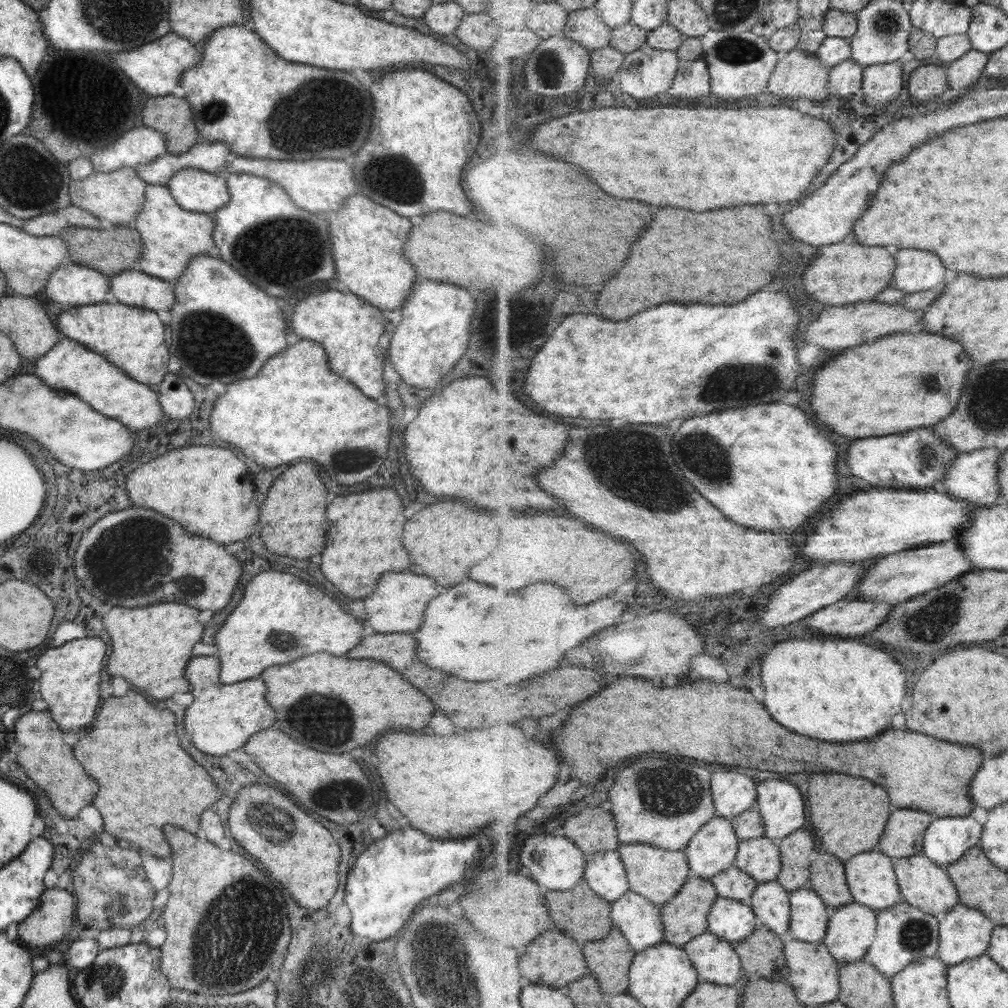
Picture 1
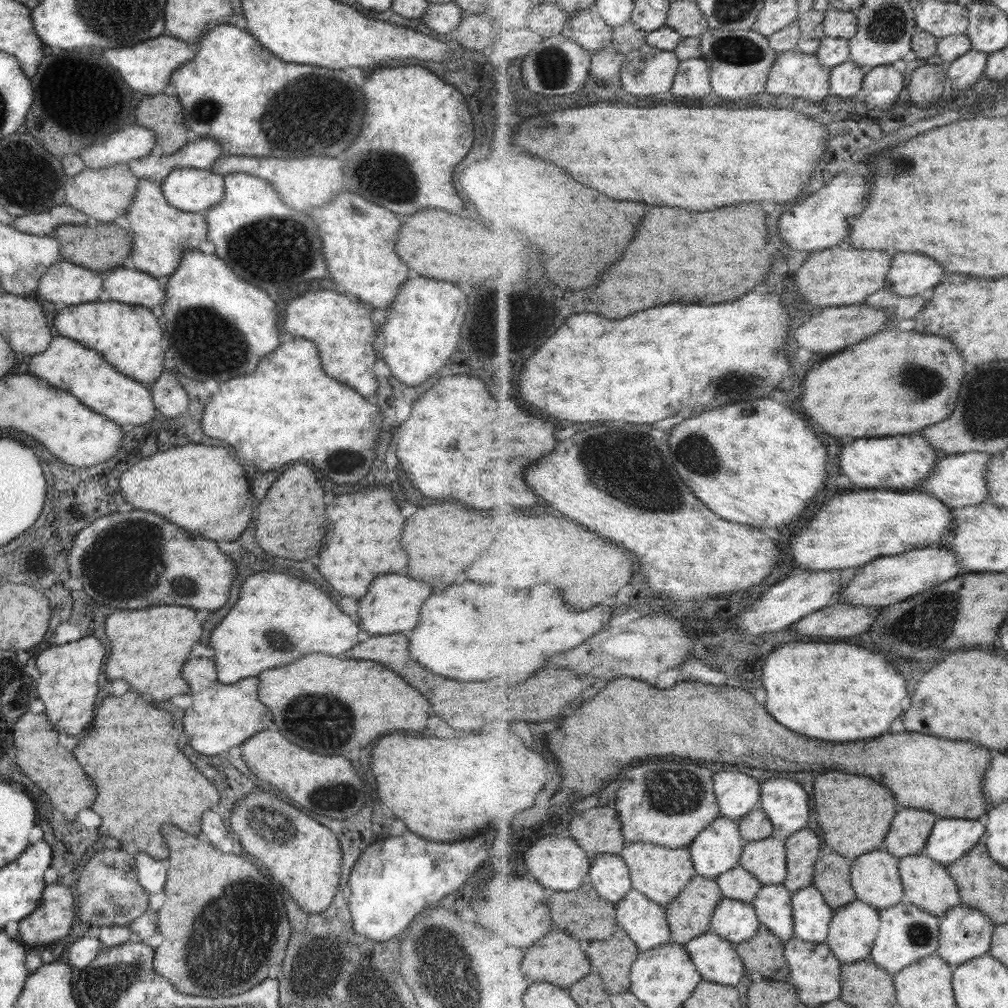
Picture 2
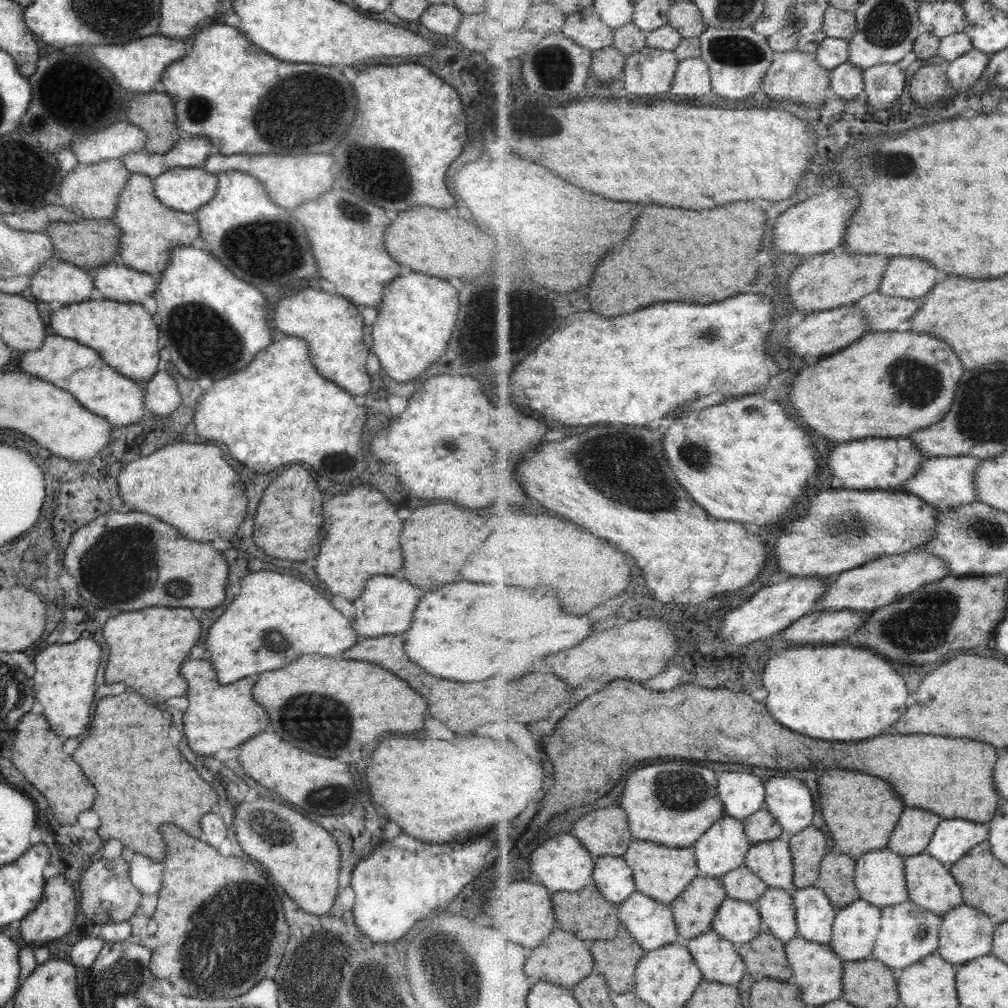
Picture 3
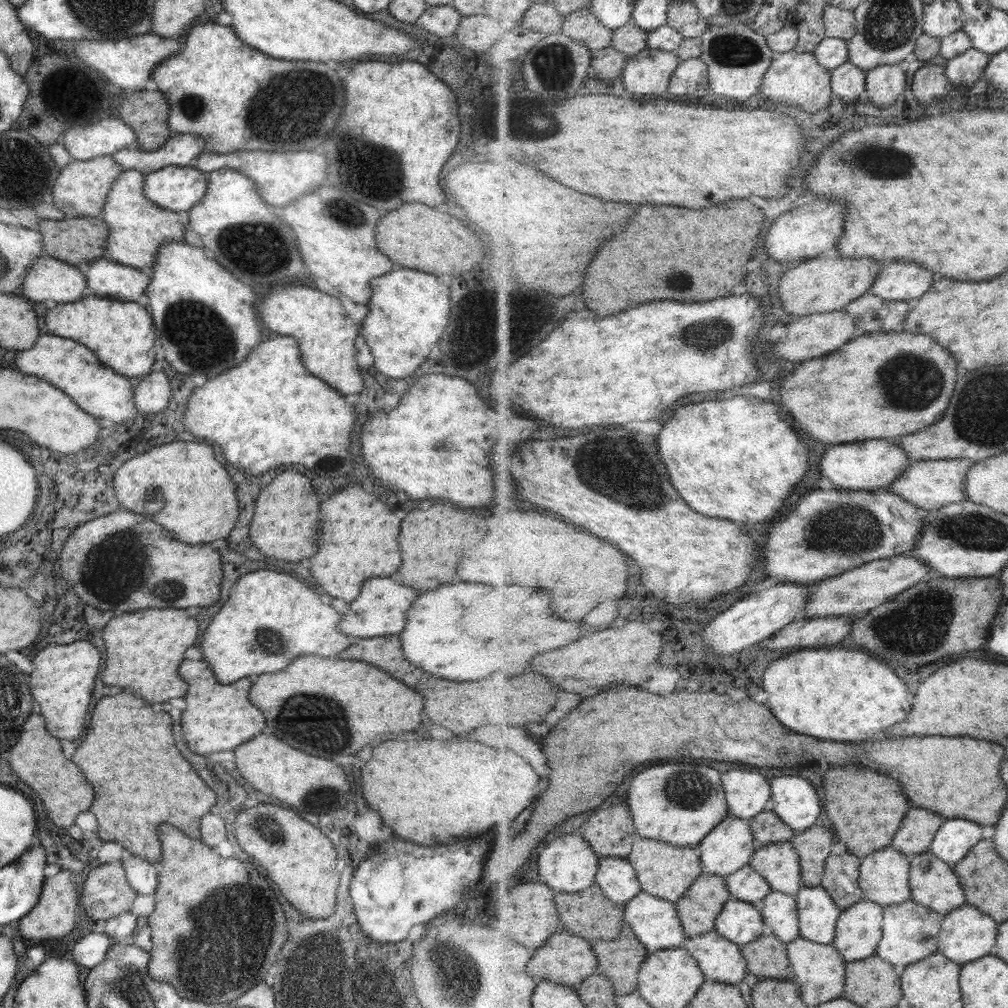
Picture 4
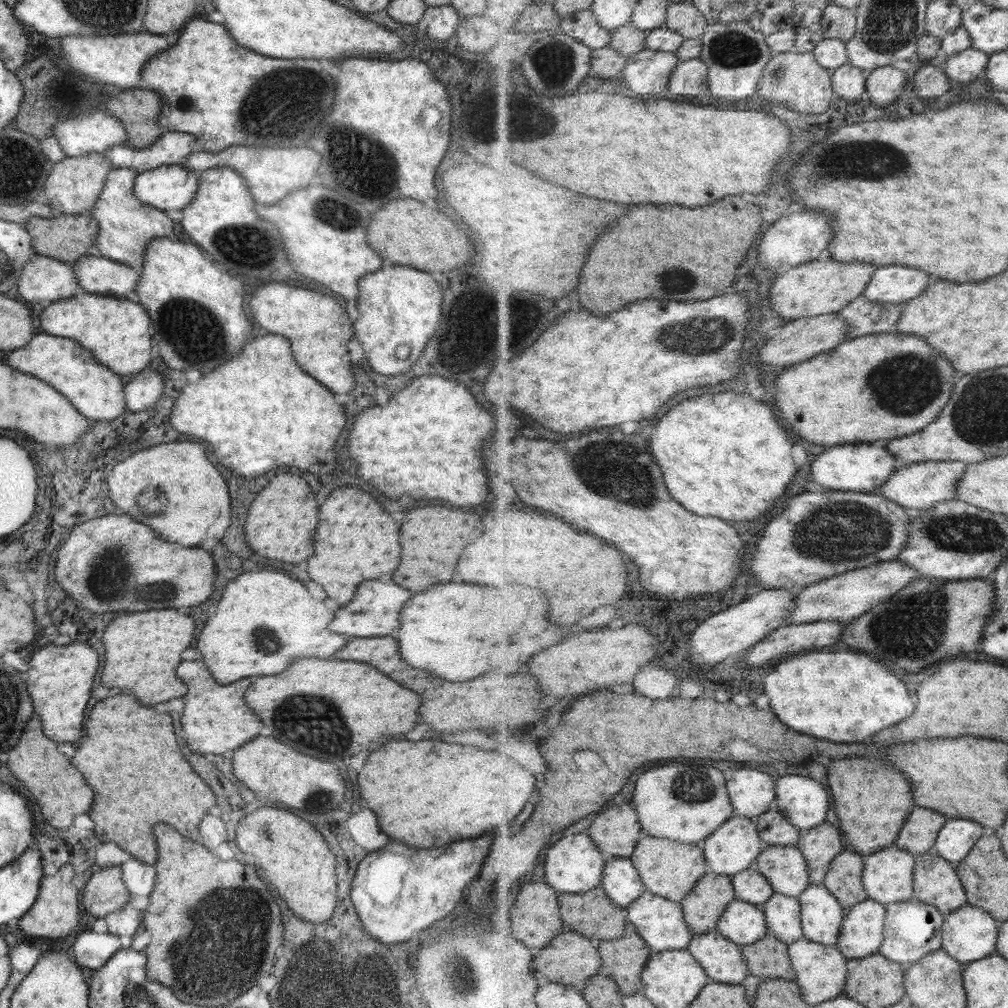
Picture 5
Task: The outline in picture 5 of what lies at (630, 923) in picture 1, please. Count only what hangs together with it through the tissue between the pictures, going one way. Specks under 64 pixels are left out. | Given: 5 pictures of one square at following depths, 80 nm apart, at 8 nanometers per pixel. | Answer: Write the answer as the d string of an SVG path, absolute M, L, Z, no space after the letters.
M645 891L628 909L629 920L636 926L645 942L652 947L653 953L687 949L693 942L693 937L696 936L688 925L681 902Z

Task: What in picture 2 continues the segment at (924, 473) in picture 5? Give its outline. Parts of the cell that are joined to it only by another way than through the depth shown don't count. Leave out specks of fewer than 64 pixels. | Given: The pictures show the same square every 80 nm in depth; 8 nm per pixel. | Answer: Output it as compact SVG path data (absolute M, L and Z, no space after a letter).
M986 452L941 456L940 462L934 466L928 480L921 482L917 491L932 494L953 509L991 502L992 494L988 487L990 460L992 460L992 454Z

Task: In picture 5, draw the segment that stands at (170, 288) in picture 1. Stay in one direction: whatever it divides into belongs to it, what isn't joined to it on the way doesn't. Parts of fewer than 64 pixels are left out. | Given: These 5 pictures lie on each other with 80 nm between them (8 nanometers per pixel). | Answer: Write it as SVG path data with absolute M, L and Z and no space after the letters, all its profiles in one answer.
M96 253L82 256L71 264L79 291L123 298L135 292L140 273Z

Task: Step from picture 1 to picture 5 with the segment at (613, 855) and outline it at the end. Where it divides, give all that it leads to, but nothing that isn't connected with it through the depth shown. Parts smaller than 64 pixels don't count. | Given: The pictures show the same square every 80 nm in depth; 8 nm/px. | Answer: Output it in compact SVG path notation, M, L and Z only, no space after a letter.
M615 857L607 862L601 882L610 899L629 908L647 891L640 871L631 857Z

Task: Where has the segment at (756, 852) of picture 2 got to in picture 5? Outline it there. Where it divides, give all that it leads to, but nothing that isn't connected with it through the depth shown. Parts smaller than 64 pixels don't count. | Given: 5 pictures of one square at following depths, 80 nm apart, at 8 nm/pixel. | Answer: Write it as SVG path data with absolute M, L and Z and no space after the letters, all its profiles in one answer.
M796 845L765 846L755 867L764 874L777 893L799 898L811 886L808 859Z

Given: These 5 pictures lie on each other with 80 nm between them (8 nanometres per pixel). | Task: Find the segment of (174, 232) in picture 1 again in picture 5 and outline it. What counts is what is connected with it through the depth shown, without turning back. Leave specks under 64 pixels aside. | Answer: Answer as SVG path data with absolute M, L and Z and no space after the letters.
M112 167L105 179L99 199L90 212L98 222L97 237L94 239L94 253L113 262L131 266L134 271L142 271L142 254L150 240L170 238L173 222L164 211L142 204L133 196L133 170Z

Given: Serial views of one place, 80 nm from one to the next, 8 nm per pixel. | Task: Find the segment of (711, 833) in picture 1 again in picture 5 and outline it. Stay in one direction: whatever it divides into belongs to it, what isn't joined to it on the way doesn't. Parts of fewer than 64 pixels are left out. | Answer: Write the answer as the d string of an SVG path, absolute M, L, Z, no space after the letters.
M739 814L724 822L702 845L711 871L729 876L755 866L756 858L760 856L766 846L760 837L756 823L751 818Z

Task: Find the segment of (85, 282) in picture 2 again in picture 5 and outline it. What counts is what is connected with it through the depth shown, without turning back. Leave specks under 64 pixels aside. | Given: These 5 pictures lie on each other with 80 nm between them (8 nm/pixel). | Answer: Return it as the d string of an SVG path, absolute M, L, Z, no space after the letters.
M33 253L23 265L17 292L27 302L65 300L79 291L71 265Z

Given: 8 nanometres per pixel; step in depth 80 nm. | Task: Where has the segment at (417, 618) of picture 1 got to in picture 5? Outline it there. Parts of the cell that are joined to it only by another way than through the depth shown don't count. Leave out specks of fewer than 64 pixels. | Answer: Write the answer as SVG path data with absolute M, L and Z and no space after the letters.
M367 580L357 586L357 592L353 600L343 606L339 612L335 612L335 620L327 628L335 634L346 635L349 638L384 637L391 630L397 630L399 626L399 610L403 604L411 598L411 592L403 590L397 584L391 582L379 582L379 580Z

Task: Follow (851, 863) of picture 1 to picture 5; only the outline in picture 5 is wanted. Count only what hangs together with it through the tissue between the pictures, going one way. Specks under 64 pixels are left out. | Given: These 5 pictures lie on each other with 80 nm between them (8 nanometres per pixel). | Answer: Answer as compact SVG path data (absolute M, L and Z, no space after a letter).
M891 845L864 857L869 899L888 905L915 898L916 855Z

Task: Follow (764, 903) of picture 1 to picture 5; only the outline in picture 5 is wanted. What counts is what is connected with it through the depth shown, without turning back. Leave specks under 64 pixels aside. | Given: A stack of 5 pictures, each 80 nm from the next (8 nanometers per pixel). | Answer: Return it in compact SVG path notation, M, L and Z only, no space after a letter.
M775 893L763 905L769 928L776 938L789 945L804 938L802 908L799 898Z

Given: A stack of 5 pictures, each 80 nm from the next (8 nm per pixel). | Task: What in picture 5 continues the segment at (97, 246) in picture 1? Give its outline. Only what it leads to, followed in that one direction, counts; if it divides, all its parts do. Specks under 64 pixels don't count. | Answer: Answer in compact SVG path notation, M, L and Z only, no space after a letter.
M57 214L51 219L31 217L24 226L27 234L31 236L32 249L38 255L71 265L82 256L94 253L94 239L97 237L98 222L88 214Z

